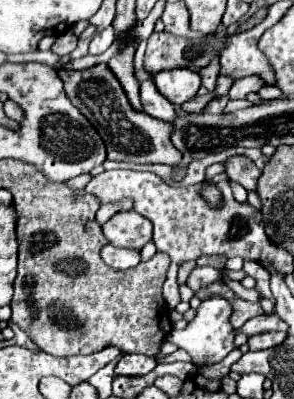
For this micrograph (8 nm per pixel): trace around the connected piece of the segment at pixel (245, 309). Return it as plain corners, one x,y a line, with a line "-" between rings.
212,284
212,288
204,288
202,290
197,291
198,294
196,296
200,296
200,298
204,298
204,296
208,296
208,294
220,294
220,296
224,296
230,304
232,304
232,308
234,308
234,314
232,314
232,326
234,328
242,328
244,324
246,324
246,320
250,320
250,318
254,318
254,316
258,316
258,314
262,314
262,308
258,306
258,302
248,302
248,300
242,300
240,296
236,296
226,284

